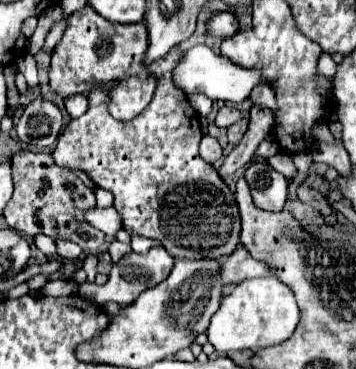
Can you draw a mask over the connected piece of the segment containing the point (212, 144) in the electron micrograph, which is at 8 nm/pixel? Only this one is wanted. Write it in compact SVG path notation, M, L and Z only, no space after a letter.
M204 135L202 141L200 141L200 155L202 155L204 161L212 163L212 161L216 161L216 159L222 157L222 147L220 147L220 143L214 137Z

